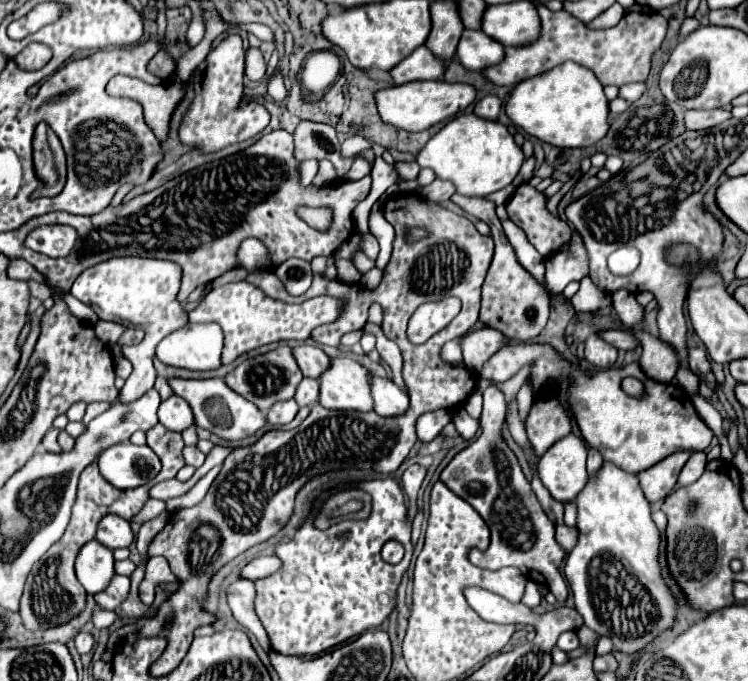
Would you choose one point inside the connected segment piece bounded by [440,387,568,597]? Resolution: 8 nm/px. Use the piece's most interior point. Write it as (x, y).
(522, 535)

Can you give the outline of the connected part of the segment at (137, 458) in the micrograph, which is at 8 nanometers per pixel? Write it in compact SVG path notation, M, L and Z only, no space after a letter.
M118 443L100 455L100 473L118 489L134 489L152 481L160 471L160 459L150 447Z

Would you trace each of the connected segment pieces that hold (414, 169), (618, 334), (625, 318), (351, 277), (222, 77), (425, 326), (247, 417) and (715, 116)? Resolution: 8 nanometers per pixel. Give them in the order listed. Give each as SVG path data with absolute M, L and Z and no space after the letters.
M398 161L398 163L394 163L394 167L396 167L396 173L398 173L398 179L400 181L412 181L412 179L416 179L416 175L418 175L418 171L420 171L420 167L418 167L418 163L408 163L408 161Z
M608 329L608 331L598 331L598 335L608 341L610 345L614 345L616 349L624 349L624 351L630 351L636 347L636 339L632 333L628 331L618 331L618 329Z
M620 289L618 293L612 293L612 305L620 321L628 329L636 329L640 323L644 323L644 307L636 301L636 295L632 295L630 291Z
M336 257L336 267L338 267L338 279L344 283L358 283L360 281L360 271L354 267L352 261Z
M226 35L218 47L214 47L206 61L200 65L200 83L194 89L194 105L188 107L182 125L180 125L180 141L184 145L190 145L192 149L200 153L214 153L228 145L242 143L246 139L252 139L260 131L264 131L270 123L270 113L264 105L256 101L244 103L244 83L242 73L250 81L262 81L266 73L267 65L264 63L262 51L258 47L246 49L246 61L244 61L244 47L240 35Z
M456 297L420 305L408 323L410 341L424 343L434 333L444 329L456 315L458 315L458 299Z
M170 379L170 387L174 389L176 395L180 395L182 399L186 399L192 405L196 425L208 429L210 433L218 435L220 439L242 441L242 439L252 437L258 429L262 429L266 425L266 415L262 415L262 411L256 409L256 405L252 405L252 401L240 397L240 393L236 393L228 385L224 385L222 379L202 379L202 381Z
M714 109L714 111L686 111L686 127L694 129L694 131L702 131L702 129L710 129L712 125L720 125L726 119L730 119L732 113L726 109Z

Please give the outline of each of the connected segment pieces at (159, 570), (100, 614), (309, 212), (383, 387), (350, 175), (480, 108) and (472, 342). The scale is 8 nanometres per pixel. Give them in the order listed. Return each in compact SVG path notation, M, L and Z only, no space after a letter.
M150 557L146 565L146 575L140 583L140 599L142 603L150 605L154 601L154 591L162 583L172 583L176 581L174 573L168 567L168 561L164 557Z
M96 607L96 627L98 627L98 629L110 627L116 619L118 619L118 615L116 615L114 611L104 611L104 609Z
M300 207L298 217L302 217L306 223L310 223L314 229L320 229L320 231L326 231L332 223L332 211L330 209Z
M372 375L372 397L374 397L374 411L380 417L396 417L408 411L408 395L402 393L390 379L380 379Z
M354 157L354 163L350 167L350 171L346 173L346 179L360 179L364 175L368 175L372 171L372 163L364 157Z
M486 95L484 99L480 99L476 105L474 105L474 115L482 117L482 119L498 119L498 113L500 113L500 99L494 97L494 95Z
M482 327L460 337L464 363L474 373L480 373L482 365L502 347L502 333L492 327Z

